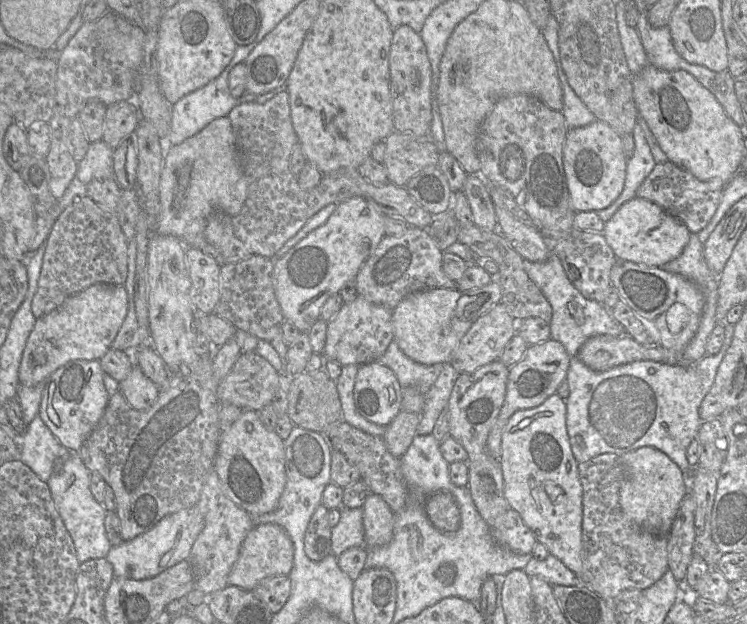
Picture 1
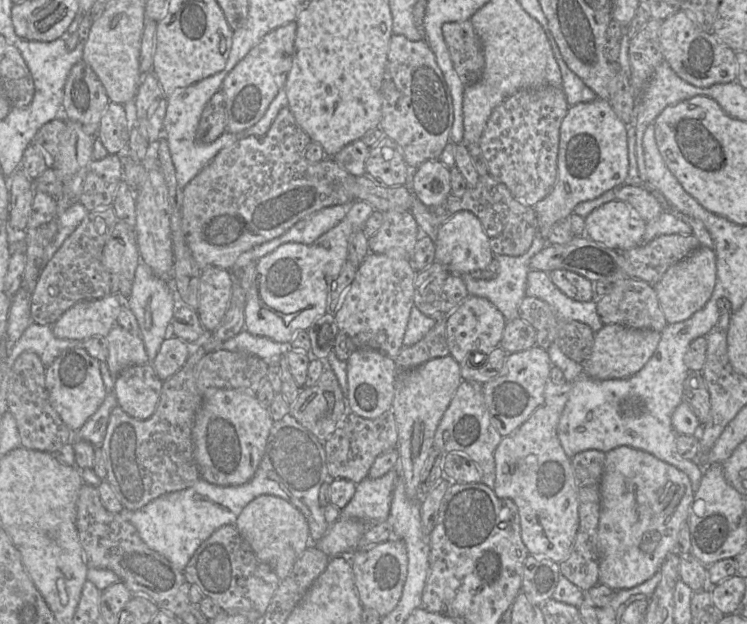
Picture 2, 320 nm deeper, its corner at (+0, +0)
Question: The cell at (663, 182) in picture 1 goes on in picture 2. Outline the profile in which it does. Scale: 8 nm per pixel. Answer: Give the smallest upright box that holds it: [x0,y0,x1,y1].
[615,184,664,222]

